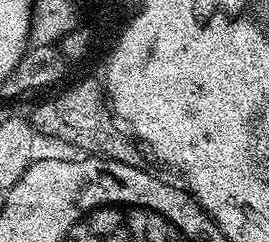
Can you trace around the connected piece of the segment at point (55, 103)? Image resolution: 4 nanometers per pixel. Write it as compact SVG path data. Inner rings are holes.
M87 78L65 89L51 100L41 103L31 114L32 127L36 133L55 138L65 144L83 150L85 154L103 156L107 160L125 162L138 168L142 165L142 149L138 143L119 132L116 119L110 110L102 83Z

